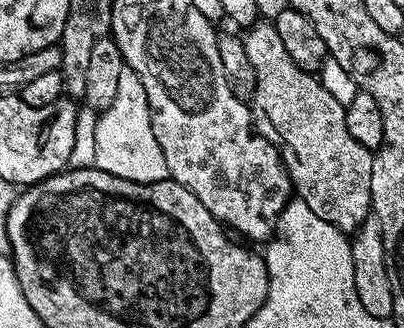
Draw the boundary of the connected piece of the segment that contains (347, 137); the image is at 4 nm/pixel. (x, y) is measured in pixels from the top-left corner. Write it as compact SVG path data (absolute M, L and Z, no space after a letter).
M257 20L243 34L242 40L246 47L246 59L250 59L256 76L256 84L250 94L250 101L253 101L251 104L257 114L264 113L269 127L272 128L271 136L277 142L284 141L282 156L284 166L288 168L288 175L292 178L295 196L304 201L306 207L310 207L310 211L318 215L318 219L326 219L326 223L338 227L346 235L355 234L360 224L369 220L372 212L370 171L373 150L362 147L362 143L358 143L358 139L354 139L354 135L346 131L344 114L346 106L338 103L338 99L334 99L334 95L326 91L324 82L319 76L304 72L298 67L298 63L294 63L294 59L290 59L286 47L282 47L282 39L271 20Z

